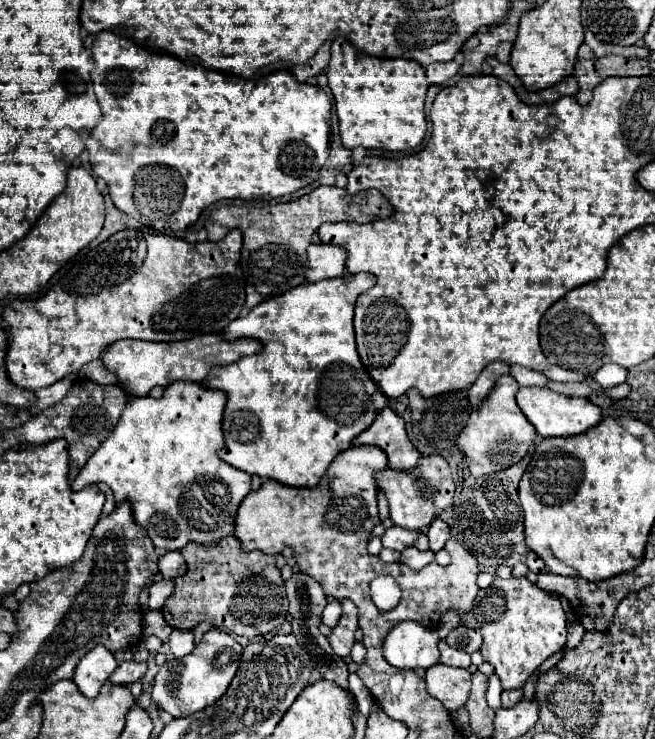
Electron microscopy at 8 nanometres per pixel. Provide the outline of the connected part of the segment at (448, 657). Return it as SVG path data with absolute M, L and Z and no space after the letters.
M445 640L439 642L439 650L441 650L441 662L447 666L459 666L459 668L469 668L471 666L471 656L463 650L451 648Z

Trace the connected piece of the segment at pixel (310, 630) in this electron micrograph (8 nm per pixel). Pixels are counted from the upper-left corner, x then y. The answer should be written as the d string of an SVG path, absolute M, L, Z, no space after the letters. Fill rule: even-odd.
M295 572L287 582L285 582L285 588L287 588L287 598L289 598L289 614L293 616L291 620L291 626L293 626L293 636L297 638L297 642L307 650L307 654L311 656L311 664L313 664L313 658L315 658L315 664L321 672L321 676L325 680L333 680L335 684L339 684L341 688L347 688L347 664L343 662L343 658L339 658L329 640L319 632L319 624L321 624L321 612L327 604L325 600L325 592L321 588L321 584L317 580L313 580L311 576L303 574L303 572Z

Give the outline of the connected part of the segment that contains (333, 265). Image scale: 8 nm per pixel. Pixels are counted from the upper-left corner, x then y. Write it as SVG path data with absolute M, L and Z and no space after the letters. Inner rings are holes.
M311 244L307 248L307 280L319 282L345 274L345 248L331 244Z

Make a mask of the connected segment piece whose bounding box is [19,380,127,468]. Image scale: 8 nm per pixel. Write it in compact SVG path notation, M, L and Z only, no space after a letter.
M81 380L73 384L73 390L65 398L65 402L57 404L55 408L35 416L27 424L21 426L21 442L25 444L47 444L55 438L65 438L69 442L71 452L71 464L75 468L85 466L85 462L93 456L93 452L99 448L101 438L109 436L111 428L117 426L117 420L127 404L127 394L117 384L97 384L93 380Z

